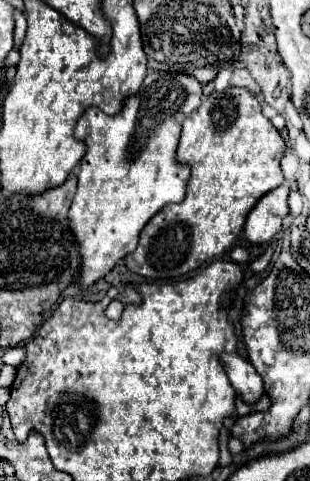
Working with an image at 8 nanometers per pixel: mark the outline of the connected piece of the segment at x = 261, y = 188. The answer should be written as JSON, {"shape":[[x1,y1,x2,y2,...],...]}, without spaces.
{"shape":[[230,87,224,93,212,93,202,101,202,105,184,121,182,137,176,151,180,163,190,165,190,181,186,195,181,203,164,206,156,213,140,233,138,247,124,259,126,267,148,279,170,279,186,275,188,271,198,269,206,261,224,255,238,235,242,233,246,215,276,185,284,181,280,169,280,157,284,153,284,139,278,129,262,115,258,99,244,87]]}

